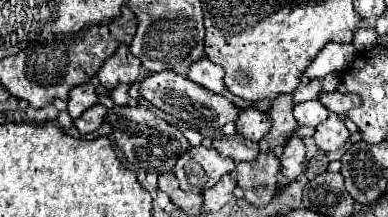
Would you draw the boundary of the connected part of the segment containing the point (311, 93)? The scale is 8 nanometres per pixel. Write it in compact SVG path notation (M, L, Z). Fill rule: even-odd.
M311 79L309 83L299 83L299 87L293 93L293 101L309 101L309 99L317 99L321 93L321 79Z

